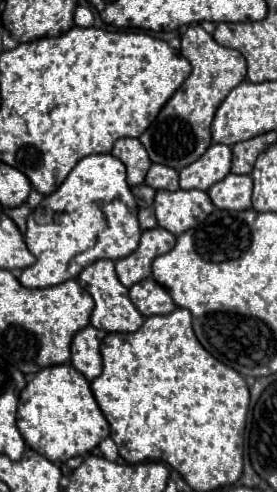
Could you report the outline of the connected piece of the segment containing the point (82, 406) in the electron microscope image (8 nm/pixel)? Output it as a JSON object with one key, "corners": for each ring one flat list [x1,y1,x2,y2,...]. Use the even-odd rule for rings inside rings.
{"corners":[[68,363,44,367,34,375,20,393,16,425,26,445,40,455,46,455,52,463,64,463,70,457,90,453,110,433,110,425,102,415,88,381]]}

